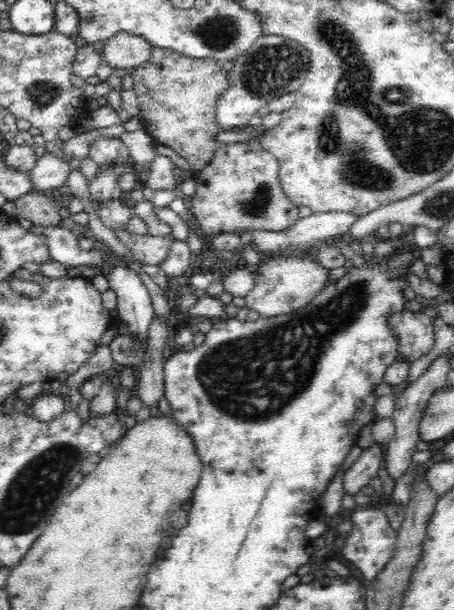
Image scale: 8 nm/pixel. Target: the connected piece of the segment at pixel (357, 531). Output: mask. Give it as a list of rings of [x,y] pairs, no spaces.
[[[366,506],[355,507],[351,512],[351,527],[345,537],[345,545],[341,552],[345,560],[349,560],[367,581],[373,581],[385,568],[385,565],[393,558],[396,549],[396,532],[388,523],[386,514],[377,508]]]

